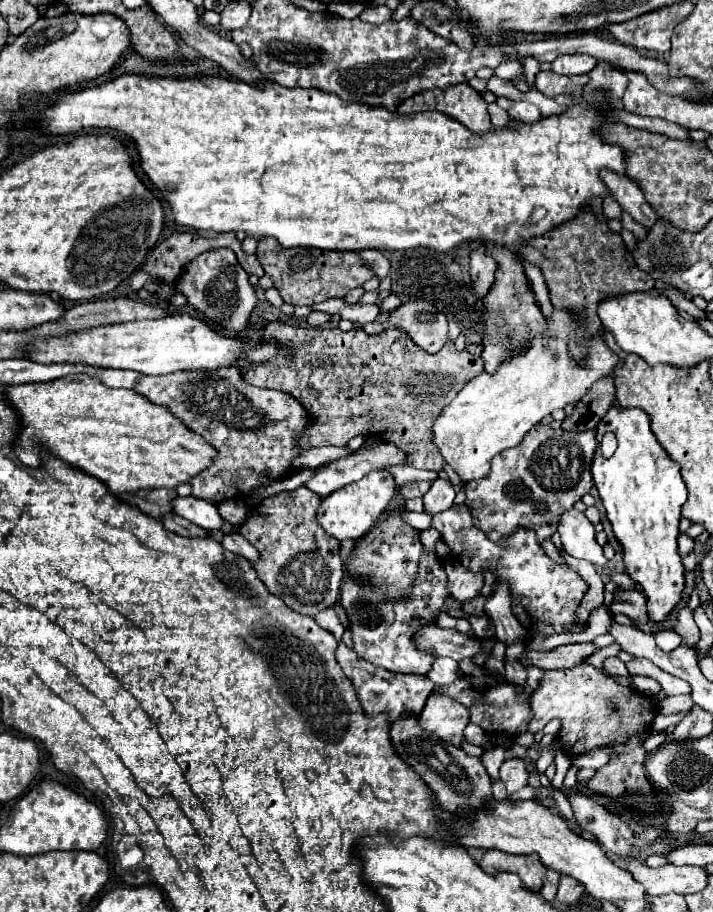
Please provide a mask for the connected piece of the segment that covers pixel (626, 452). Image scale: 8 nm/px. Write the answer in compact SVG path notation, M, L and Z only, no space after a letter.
M611 406L595 432L599 442L605 432L615 432L617 436L619 446L611 458L603 458L601 450L595 450L591 474L615 538L623 546L627 574L643 588L649 618L661 622L681 600L685 584L685 570L677 552L681 506L687 500L685 482L681 480L679 466L665 454L651 432L649 416L643 410Z

